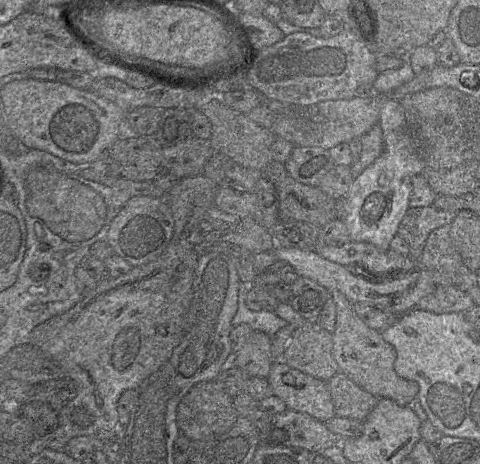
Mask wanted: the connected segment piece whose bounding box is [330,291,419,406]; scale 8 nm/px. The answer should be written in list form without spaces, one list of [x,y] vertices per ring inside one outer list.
[[[330,291],[330,297],[336,308],[336,324],[332,340],[333,357],[338,371],[377,398],[389,398],[401,406],[406,406],[417,398],[418,383],[414,380],[404,379],[395,372],[396,350],[383,339],[381,331],[366,326],[354,312],[353,304],[342,293]]]

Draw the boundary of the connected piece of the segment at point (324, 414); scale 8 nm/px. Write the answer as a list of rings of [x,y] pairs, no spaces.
[[[282,360],[273,363],[266,379],[287,409],[304,412],[323,423],[335,416],[327,381],[294,369]]]

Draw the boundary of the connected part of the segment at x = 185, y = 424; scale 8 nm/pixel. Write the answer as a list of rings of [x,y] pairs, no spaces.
[[[214,381],[195,384],[181,399],[176,409],[176,422],[182,435],[189,440],[201,440],[210,435],[224,434],[234,425],[239,417],[233,397],[220,388]]]

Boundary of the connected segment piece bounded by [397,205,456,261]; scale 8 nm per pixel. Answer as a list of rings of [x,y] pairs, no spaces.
[[[433,205],[409,207],[397,228],[397,235],[409,246],[409,256],[418,261],[430,233],[444,225],[450,225],[455,215]]]

